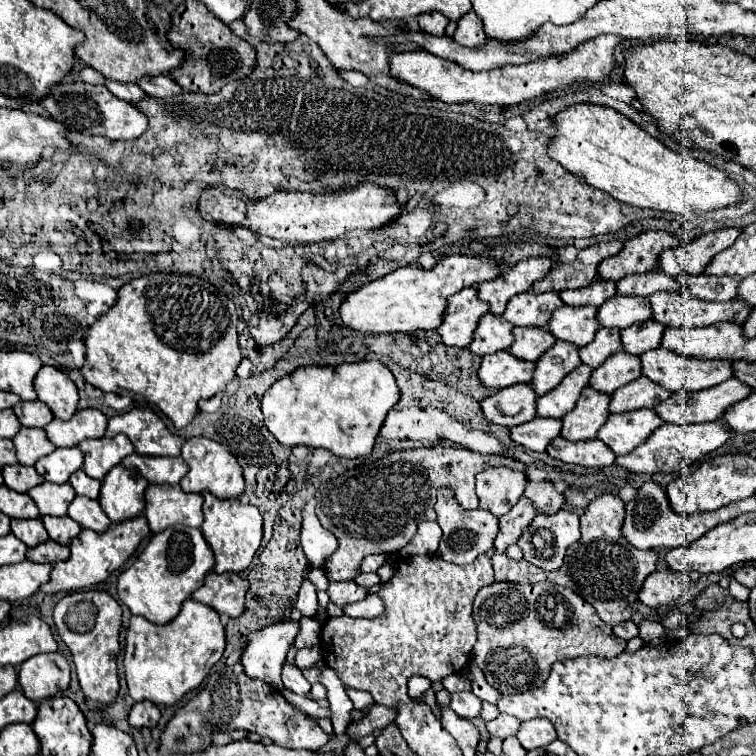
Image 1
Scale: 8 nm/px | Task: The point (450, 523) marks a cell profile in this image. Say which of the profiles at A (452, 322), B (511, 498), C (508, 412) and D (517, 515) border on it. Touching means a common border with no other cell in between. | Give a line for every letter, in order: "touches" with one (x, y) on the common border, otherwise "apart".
A: apart
B: touches (489, 511)
C: apart
D: touches (497, 533)

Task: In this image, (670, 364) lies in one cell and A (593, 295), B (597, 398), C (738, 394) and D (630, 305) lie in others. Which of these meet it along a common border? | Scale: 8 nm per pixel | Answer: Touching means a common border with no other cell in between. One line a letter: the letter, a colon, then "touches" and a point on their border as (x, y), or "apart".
A: apart
B: apart
C: touches (702, 389)
D: apart

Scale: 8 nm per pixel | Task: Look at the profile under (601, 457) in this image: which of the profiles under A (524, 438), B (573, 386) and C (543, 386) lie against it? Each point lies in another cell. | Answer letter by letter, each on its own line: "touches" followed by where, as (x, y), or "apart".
A: touches (551, 442)
B: apart
C: apart

